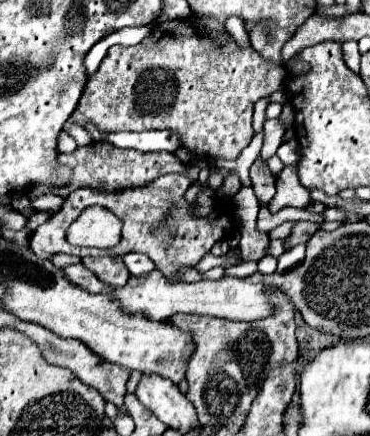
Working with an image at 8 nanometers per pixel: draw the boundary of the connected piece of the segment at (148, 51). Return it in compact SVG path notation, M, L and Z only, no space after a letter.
M172 19L172 21L164 21L160 25L156 25L152 29L152 33L142 39L138 45L134 47L122 47L122 45L114 45L110 47L108 55L102 59L100 63L100 69L96 73L90 75L88 83L86 83L86 89L76 105L76 111L70 115L70 123L76 123L76 125L86 125L86 123L94 123L100 131L104 133L112 133L112 131L146 131L146 129L176 129L180 131L180 135L184 137L184 143L186 147L196 155L196 157L224 157L224 159L236 159L240 155L240 151L244 147L248 147L250 139L252 139L252 109L254 109L254 103L260 99L260 97L266 97L274 91L280 91L284 89L284 83L288 79L288 71L286 67L282 67L280 63L274 63L274 61L268 61L264 57L260 57L252 47L238 47L238 43L230 37L224 45L218 45L214 39L210 37L204 37L190 21L182 21L182 19Z

